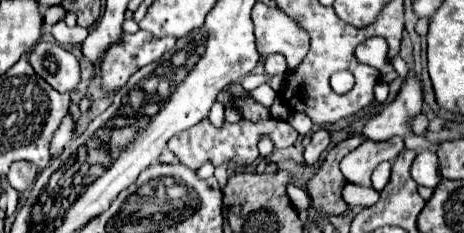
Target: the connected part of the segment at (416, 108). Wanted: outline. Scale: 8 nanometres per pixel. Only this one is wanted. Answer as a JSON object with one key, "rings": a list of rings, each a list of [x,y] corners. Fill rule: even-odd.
{"rings":[[[409,70],[397,96],[365,122],[361,134],[375,142],[387,140],[391,136],[401,136],[409,148],[433,150],[435,146],[429,142],[429,138],[411,136],[409,132],[409,120],[421,112],[421,104],[423,100],[419,76],[413,70]]]}

